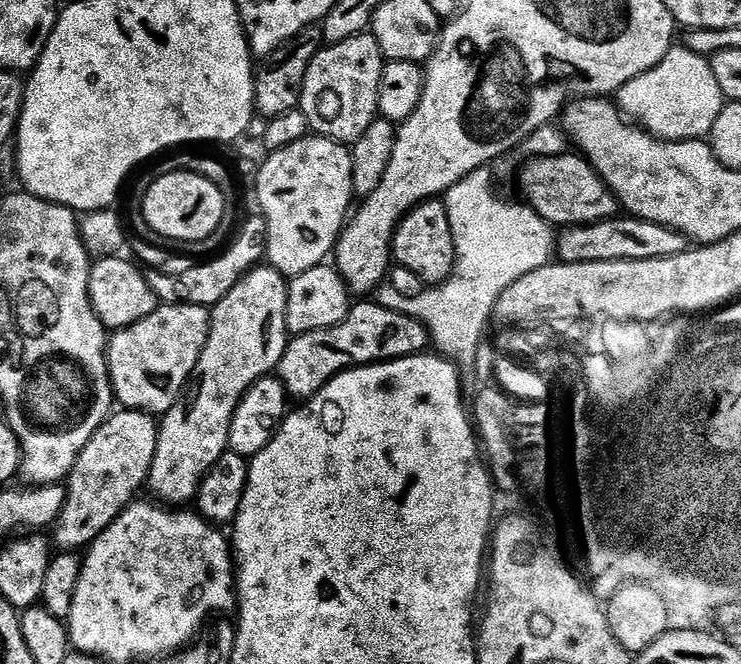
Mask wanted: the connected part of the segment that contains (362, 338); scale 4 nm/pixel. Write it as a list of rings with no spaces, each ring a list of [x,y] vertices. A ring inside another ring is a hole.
[[[356,302],[349,307],[348,316],[338,326],[330,326],[326,330],[314,330],[301,336],[292,336],[288,349],[282,354],[278,369],[279,380],[284,384],[284,391],[293,401],[307,402],[317,396],[338,374],[350,368],[363,368],[366,364],[382,364],[386,360],[397,360],[407,356],[418,356],[427,353],[430,348],[428,328],[421,320],[410,318],[398,310],[390,310],[375,302]]]

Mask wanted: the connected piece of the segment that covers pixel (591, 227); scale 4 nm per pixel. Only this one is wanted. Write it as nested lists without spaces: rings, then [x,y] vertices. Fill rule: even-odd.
[[[617,214],[608,220],[593,224],[574,224],[563,229],[555,237],[554,252],[562,264],[582,262],[642,262],[650,258],[674,258],[687,252],[688,237],[658,222],[639,220],[637,216]]]

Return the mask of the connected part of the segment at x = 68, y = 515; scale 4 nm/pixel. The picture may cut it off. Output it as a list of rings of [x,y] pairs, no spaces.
[[[124,408],[109,417],[83,448],[68,475],[63,510],[52,528],[52,542],[59,551],[85,549],[135,501],[138,490],[147,485],[157,446],[158,424],[149,413]]]

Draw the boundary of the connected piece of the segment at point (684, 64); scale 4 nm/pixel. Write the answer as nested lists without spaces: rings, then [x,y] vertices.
[[[674,46],[658,66],[623,84],[618,93],[621,113],[659,140],[696,142],[707,137],[725,103],[718,78],[714,78],[711,59],[694,54],[687,46]]]

